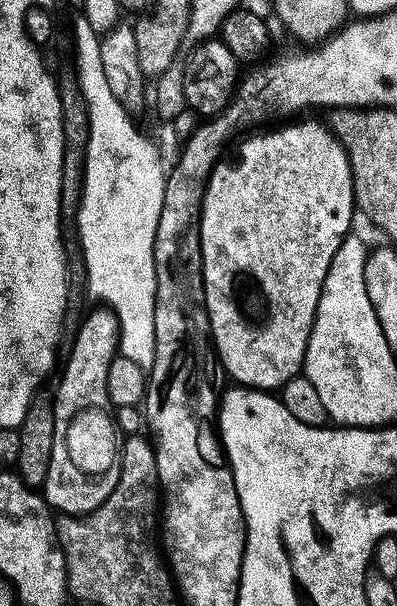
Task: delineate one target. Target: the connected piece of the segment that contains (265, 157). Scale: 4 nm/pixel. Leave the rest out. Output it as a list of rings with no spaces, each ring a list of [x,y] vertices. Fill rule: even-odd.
[[[323,121],[296,122],[277,134],[260,134],[257,138],[248,138],[240,146],[240,155],[233,166],[221,164],[216,167],[212,178],[204,189],[204,211],[200,213],[200,260],[202,263],[202,299],[206,307],[210,338],[214,343],[214,350],[220,353],[220,362],[224,370],[233,378],[235,385],[249,390],[263,390],[265,392],[280,392],[286,384],[301,377],[304,369],[312,325],[316,322],[318,304],[322,296],[326,276],[334,264],[334,256],[338,248],[342,248],[345,238],[353,233],[352,217],[357,217],[358,207],[354,180],[348,153],[342,144],[332,135],[331,130]]]

